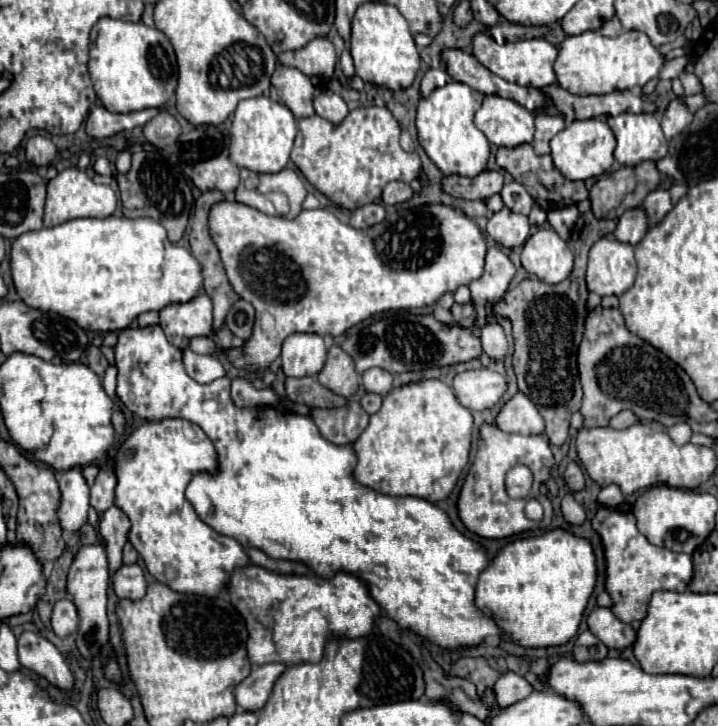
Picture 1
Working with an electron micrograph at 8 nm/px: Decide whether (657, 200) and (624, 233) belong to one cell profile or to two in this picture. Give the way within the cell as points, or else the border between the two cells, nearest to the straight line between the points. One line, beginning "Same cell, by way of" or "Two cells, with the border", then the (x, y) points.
Two cells, with the border (642, 207), (642, 209), (647, 213), (650, 227)

